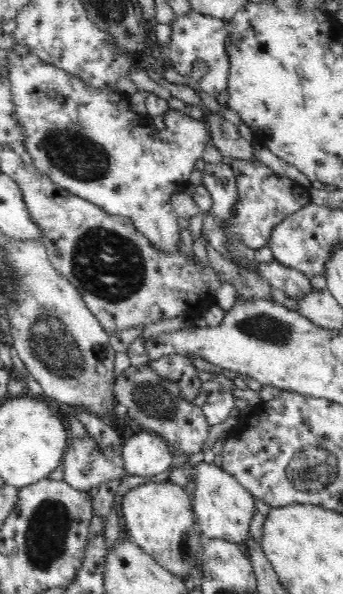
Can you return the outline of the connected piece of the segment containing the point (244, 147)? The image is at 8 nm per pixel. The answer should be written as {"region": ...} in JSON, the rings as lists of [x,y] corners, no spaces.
{"region":[[[212,114],[206,123],[210,125],[212,143],[224,157],[231,157],[233,160],[244,160],[256,158],[254,147],[251,142],[240,136],[237,127],[224,120],[218,114]]]}

